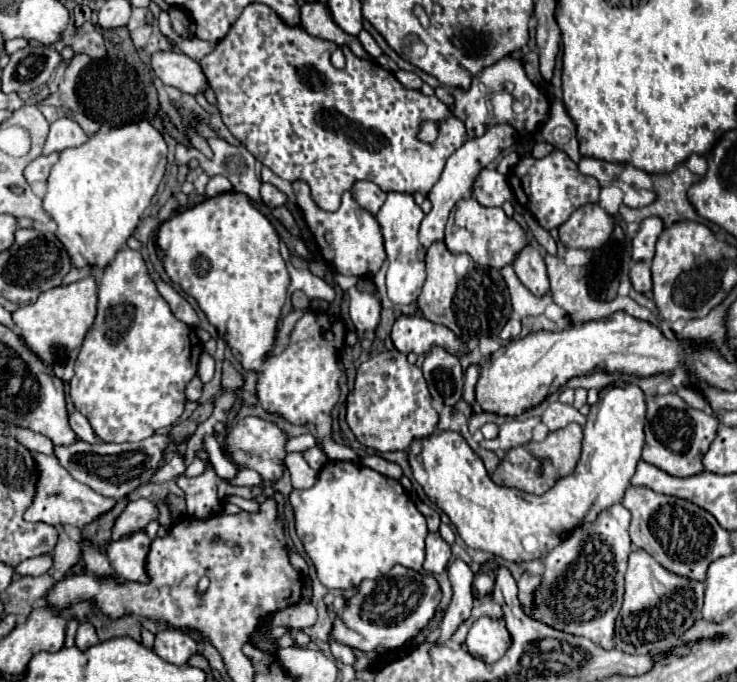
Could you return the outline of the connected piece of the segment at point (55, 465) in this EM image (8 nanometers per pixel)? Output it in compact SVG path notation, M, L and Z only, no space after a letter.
M36 454L36 462L40 462L40 482L38 482L38 494L36 494L32 506L24 514L24 518L28 522L46 522L52 526L72 524L76 528L84 528L116 506L114 498L106 498L106 496L94 492L90 486L76 482L68 474L68 470L64 470L64 466L58 462L56 456Z

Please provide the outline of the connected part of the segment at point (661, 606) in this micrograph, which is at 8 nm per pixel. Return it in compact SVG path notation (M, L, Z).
M634 550L628 558L626 592L616 618L614 646L626 654L652 654L670 648L682 632L700 618L704 604L704 582L690 580L666 570L646 550Z

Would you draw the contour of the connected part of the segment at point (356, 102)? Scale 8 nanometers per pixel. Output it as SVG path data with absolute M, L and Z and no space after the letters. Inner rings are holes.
M250 4L214 52L200 60L200 66L216 92L222 122L232 136L280 178L304 180L320 208L336 210L342 194L358 180L370 180L384 192L420 192L426 196L440 178L446 160L466 142L464 124L436 96L424 96L420 90L404 88L392 72L372 60L358 58L350 48L344 48L346 68L334 68L330 64L334 48L334 42L316 38L302 26L288 26L266 4ZM424 120L440 122L440 136L434 144L416 140L418 126Z

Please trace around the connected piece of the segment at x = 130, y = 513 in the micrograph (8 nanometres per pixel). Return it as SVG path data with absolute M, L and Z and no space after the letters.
M144 498L130 502L112 526L112 540L120 540L124 536L140 532L154 518L158 518L158 508L154 502Z

